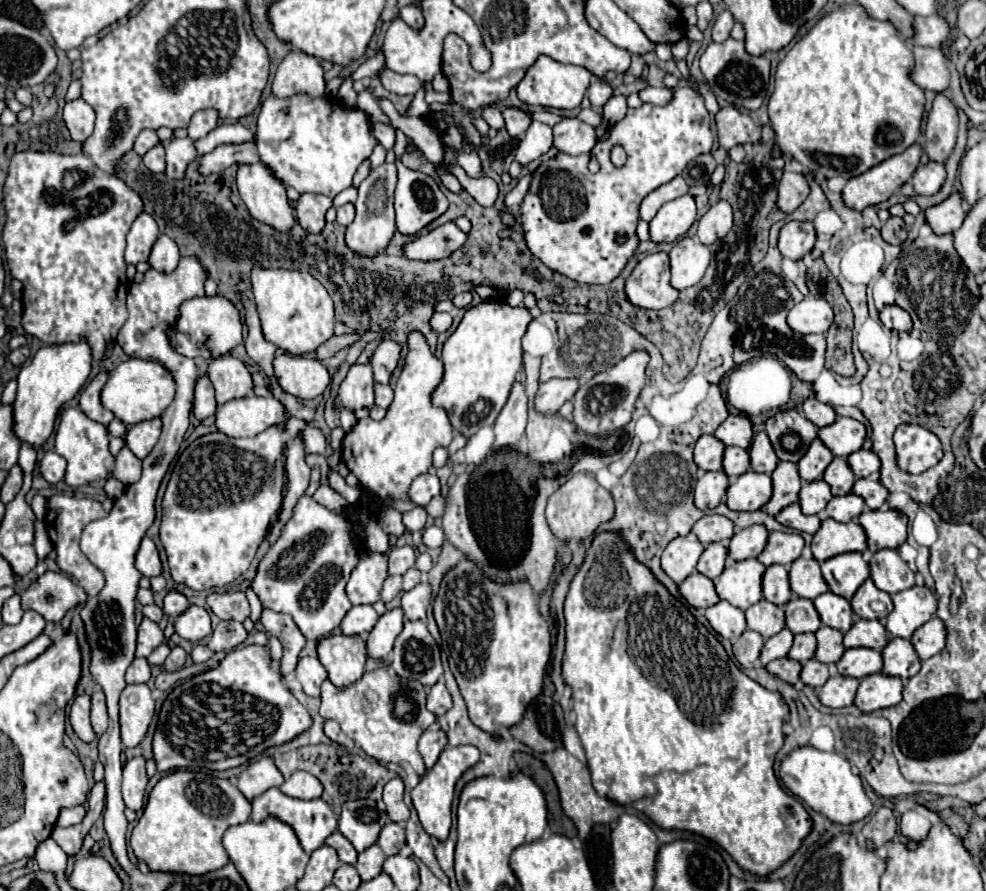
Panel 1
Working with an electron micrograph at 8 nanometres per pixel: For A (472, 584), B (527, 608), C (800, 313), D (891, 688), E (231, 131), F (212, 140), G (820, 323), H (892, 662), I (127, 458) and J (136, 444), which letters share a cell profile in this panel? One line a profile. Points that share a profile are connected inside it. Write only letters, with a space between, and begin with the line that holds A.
A B
C G
D
E F
H
I
J

